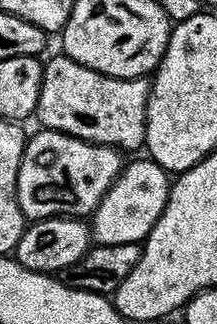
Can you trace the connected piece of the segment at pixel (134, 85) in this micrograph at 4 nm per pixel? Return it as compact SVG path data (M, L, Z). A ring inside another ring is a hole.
M56 53L56 58L47 58L43 64L41 96L37 100L34 117L39 118L39 126L44 130L56 130L74 138L80 138L93 144L113 146L120 152L127 150L142 151L145 146L145 116L147 115L147 97L151 91L150 81L141 78L114 78L105 76L96 70L77 64L77 60L66 54Z

